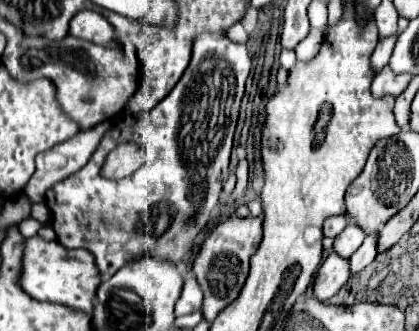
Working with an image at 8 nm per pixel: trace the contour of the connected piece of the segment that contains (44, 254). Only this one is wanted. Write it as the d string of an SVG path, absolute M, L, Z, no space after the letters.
M39 236L25 240L25 254L23 254L23 274L21 274L21 288L33 296L35 300L57 302L69 308L83 310L87 314L93 312L93 298L101 284L101 274L93 264L93 254L79 250L63 248L57 240L47 242Z

